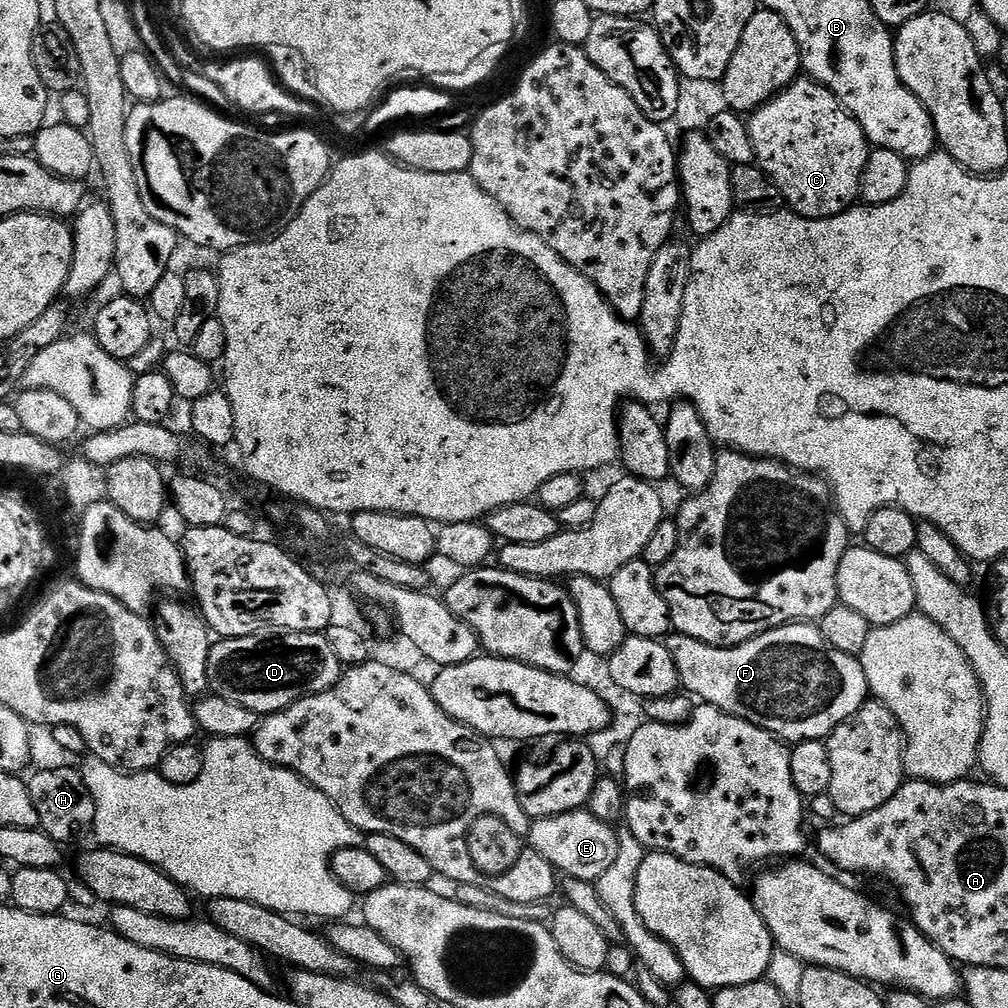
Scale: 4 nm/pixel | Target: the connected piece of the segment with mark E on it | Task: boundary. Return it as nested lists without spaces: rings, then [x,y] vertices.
[[[587,810],[532,820],[526,840],[535,852],[542,854],[542,858],[552,864],[557,873],[593,882],[606,874],[610,866],[614,866],[614,858],[618,858],[620,845],[617,829],[594,818],[594,814]]]

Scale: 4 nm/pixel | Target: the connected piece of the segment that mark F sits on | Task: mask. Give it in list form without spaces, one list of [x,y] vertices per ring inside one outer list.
[[[793,622],[781,628],[771,628],[769,632],[758,634],[733,648],[715,648],[679,634],[669,635],[666,643],[674,658],[683,691],[726,714],[754,722],[754,726],[792,746],[801,744],[803,740],[824,740],[831,736],[836,727],[858,714],[860,707],[870,699],[866,674],[859,659],[842,654],[842,650],[834,650],[812,622]]]

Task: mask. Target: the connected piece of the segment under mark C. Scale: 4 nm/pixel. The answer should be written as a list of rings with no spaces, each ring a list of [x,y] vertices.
[[[797,78],[793,80],[783,92],[773,96],[768,103],[763,104],[763,106],[751,113],[751,115],[747,117],[746,125],[748,127],[748,133],[750,134],[750,140],[754,146],[754,154],[756,155],[755,163],[775,182],[778,186],[778,190],[784,196],[785,205],[787,205],[791,211],[795,212],[796,215],[804,216],[808,220],[821,220],[827,216],[842,214],[847,208],[851,208],[857,203],[860,194],[862,170],[866,164],[870,145],[867,138],[864,137],[862,126],[858,126],[858,122],[855,118],[841,106],[838,102],[838,98],[829,88],[824,87],[822,84],[817,84],[816,81],[811,78]]]

